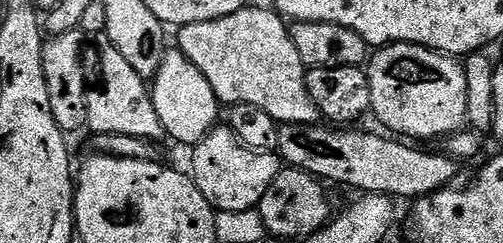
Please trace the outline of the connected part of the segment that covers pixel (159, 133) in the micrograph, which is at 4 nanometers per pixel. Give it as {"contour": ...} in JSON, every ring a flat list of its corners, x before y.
{"contour":[[106,34,98,37,99,68,103,71,103,85,99,89,88,91,87,128,95,134,129,134,133,138,145,138,156,142,164,139,165,133,161,126,161,118,157,118,157,106,153,106,153,98,148,81,141,78,129,66,129,62,121,55,121,50,111,44]]}

